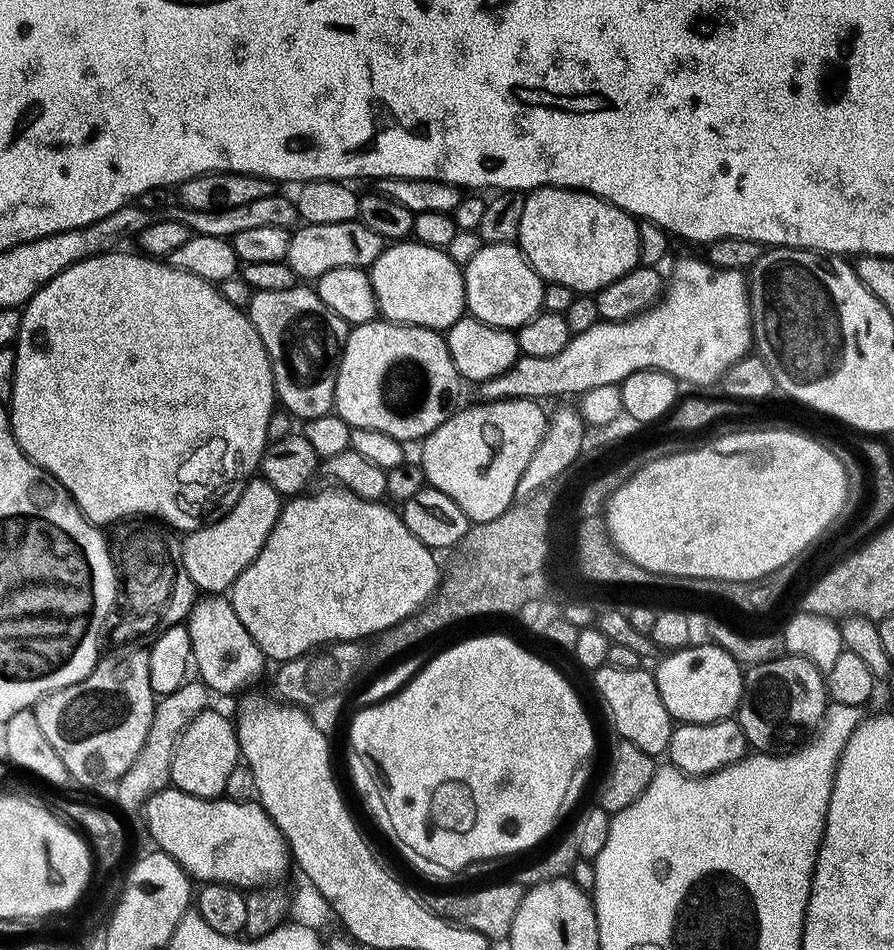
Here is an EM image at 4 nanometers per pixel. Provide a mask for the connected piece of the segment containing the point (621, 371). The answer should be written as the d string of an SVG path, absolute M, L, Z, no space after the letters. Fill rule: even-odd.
M688 256L685 260L680 260L676 264L676 269L672 272L672 285L668 288L668 293L664 296L664 301L657 308L649 310L645 316L641 314L633 315L631 320L617 320L615 322L597 322L592 324L584 332L577 332L569 339L569 342L562 351L556 356L550 358L534 358L533 356L521 355L520 359L514 362L514 366L510 366L510 370L506 370L498 378L487 380L486 383L479 385L479 399L487 402L489 400L535 400L537 402L547 401L547 396L572 396L579 397L582 392L589 392L598 386L621 385L624 379L630 374L641 372L644 368L656 368L660 372L669 372L671 376L675 376L677 381L688 384L712 384L721 379L729 368L735 366L745 356L749 355L750 349L753 347L753 328L751 318L751 302L748 300L748 280L745 273L739 272L736 268L715 268L712 264L707 264L704 260L695 260L694 257Z

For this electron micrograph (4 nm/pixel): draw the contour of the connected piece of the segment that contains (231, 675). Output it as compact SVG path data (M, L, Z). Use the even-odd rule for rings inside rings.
M223 595L199 599L186 620L191 636L192 660L200 674L201 683L209 691L232 694L252 683L261 674L266 657L242 625L231 601Z

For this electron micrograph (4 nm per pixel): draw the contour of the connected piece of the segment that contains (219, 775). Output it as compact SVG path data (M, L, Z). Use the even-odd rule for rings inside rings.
M206 708L188 724L176 745L176 754L171 762L171 785L194 797L217 799L225 793L223 791L240 759L240 744L233 721Z

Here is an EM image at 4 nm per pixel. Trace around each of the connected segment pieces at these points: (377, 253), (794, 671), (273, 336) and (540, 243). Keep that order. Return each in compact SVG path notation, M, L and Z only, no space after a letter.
M359 219L334 224L305 223L300 226L304 228L291 233L292 241L288 247L286 262L298 278L304 278L304 276L318 278L330 270L339 268L367 269L383 254L386 247L383 235L379 231L375 232L371 226L373 227L371 223L361 222Z
M783 654L773 660L753 664L744 672L744 693L738 709L738 723L744 731L745 741L752 744L760 754L787 754L796 751L797 742L809 739L810 734L819 729L824 721L824 711L828 708L830 697L825 673L806 657Z
M303 286L290 290L253 291L246 315L254 330L258 330L258 338L262 338L262 346L266 346L279 407L300 422L329 415L336 402L336 379L350 331L347 322L338 318L334 310L327 308L315 290Z
M574 188L531 189L524 196L516 240L541 280L565 284L576 294L594 294L607 288L642 260L637 221L607 200Z

